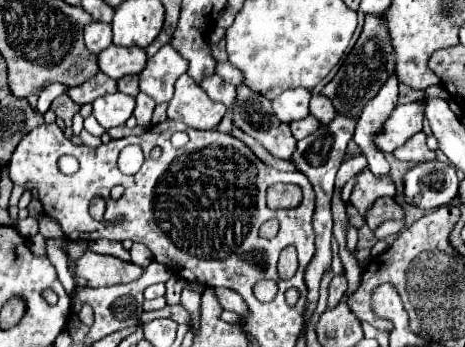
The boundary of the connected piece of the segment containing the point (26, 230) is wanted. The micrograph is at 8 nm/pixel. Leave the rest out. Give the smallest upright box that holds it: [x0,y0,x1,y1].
[17,216,39,238]

